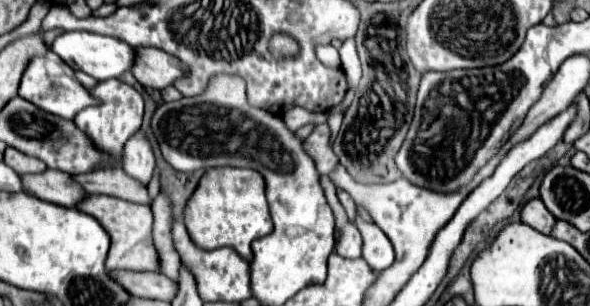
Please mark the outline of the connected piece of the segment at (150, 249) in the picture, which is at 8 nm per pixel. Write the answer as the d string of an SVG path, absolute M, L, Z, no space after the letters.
M88 196L78 204L78 208L90 216L94 216L104 230L110 234L112 244L110 244L110 256L106 258L106 268L108 270L134 270L134 272L160 272L160 254L152 242L152 224L154 216L150 206L144 204L134 204L134 202L124 202L120 198L112 196Z

